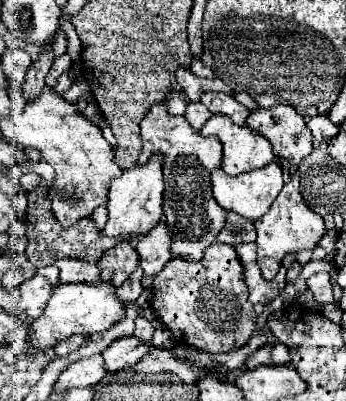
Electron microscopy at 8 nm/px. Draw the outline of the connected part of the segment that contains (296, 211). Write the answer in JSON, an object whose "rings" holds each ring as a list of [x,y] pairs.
{"rings":[[[279,161],[281,169],[283,169],[283,189],[279,193],[279,197],[273,201],[271,209],[267,211],[267,215],[263,215],[259,221],[255,221],[255,229],[257,229],[257,263],[261,267],[263,277],[267,277],[267,281],[273,281],[273,277],[277,275],[285,255],[289,253],[297,253],[301,249],[315,249],[321,241],[321,237],[325,235],[325,223],[321,219],[321,215],[317,215],[315,211],[311,211],[301,193],[299,193],[299,177],[291,175],[289,165]]]}

